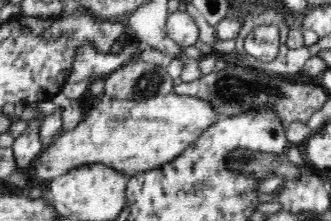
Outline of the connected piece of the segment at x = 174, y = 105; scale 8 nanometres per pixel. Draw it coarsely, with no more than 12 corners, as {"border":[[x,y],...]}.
{"border":[[103,96],[32,163],[49,183],[101,163],[127,177],[221,116],[205,99]]}

